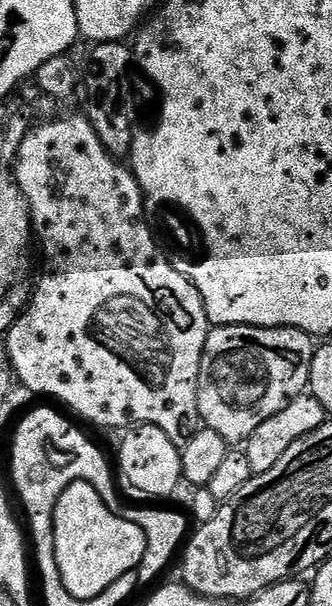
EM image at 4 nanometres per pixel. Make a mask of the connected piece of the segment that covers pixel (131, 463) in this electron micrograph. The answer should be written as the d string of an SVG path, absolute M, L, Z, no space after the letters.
M137 424L123 431L124 439L120 442L120 451L117 452L116 458L114 454L114 470L120 474L120 482L132 494L141 494L141 499L152 500L148 498L168 498L175 492L179 486L182 486L184 473L182 472L182 456L180 455L181 447L174 444L174 440L170 440L170 436L166 436L166 432L162 432L162 428L158 428L154 424Z

